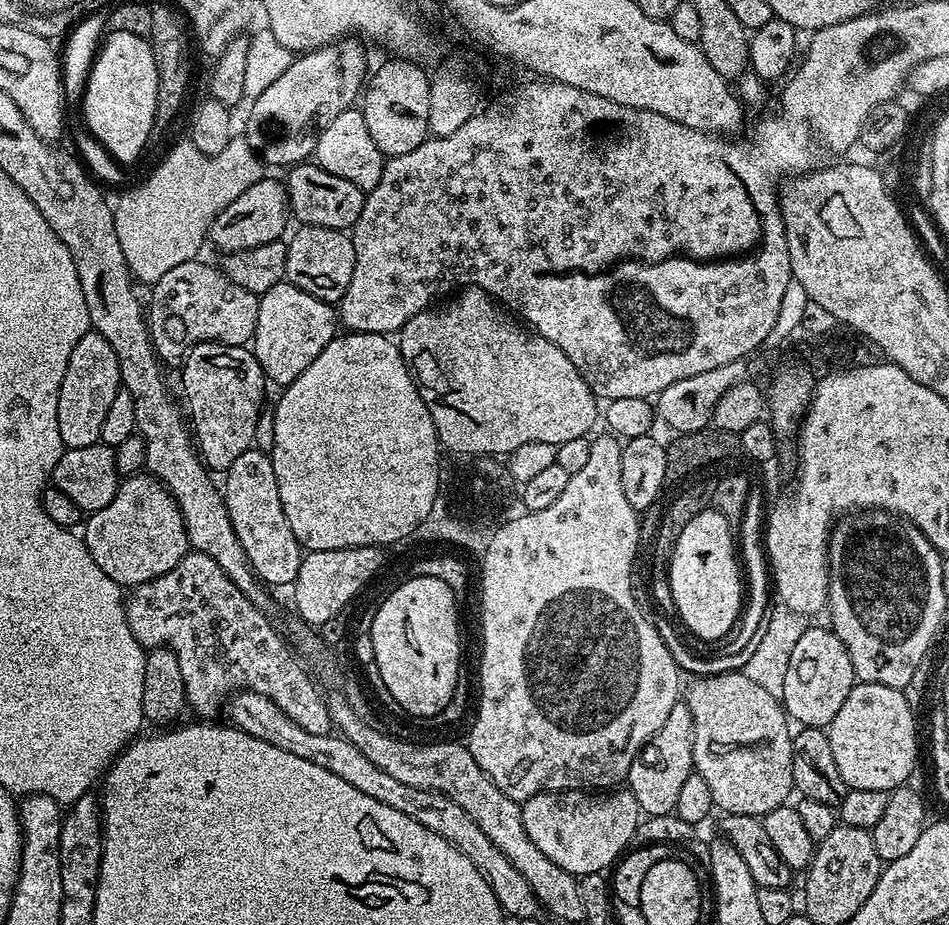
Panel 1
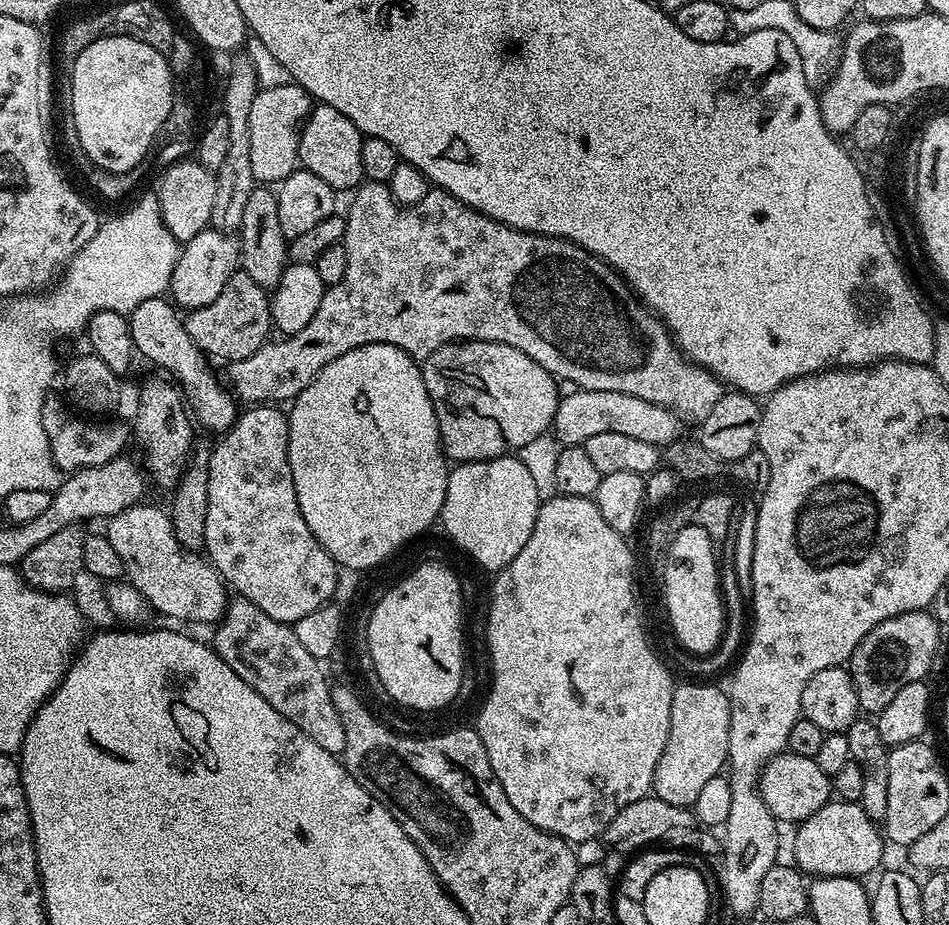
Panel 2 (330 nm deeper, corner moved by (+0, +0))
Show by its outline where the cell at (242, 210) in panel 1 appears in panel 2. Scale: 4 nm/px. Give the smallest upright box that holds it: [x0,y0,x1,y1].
[168,226,240,310]

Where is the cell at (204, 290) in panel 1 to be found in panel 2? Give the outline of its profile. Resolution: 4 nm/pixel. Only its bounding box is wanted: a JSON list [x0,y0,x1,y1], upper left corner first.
[183,270,273,362]

